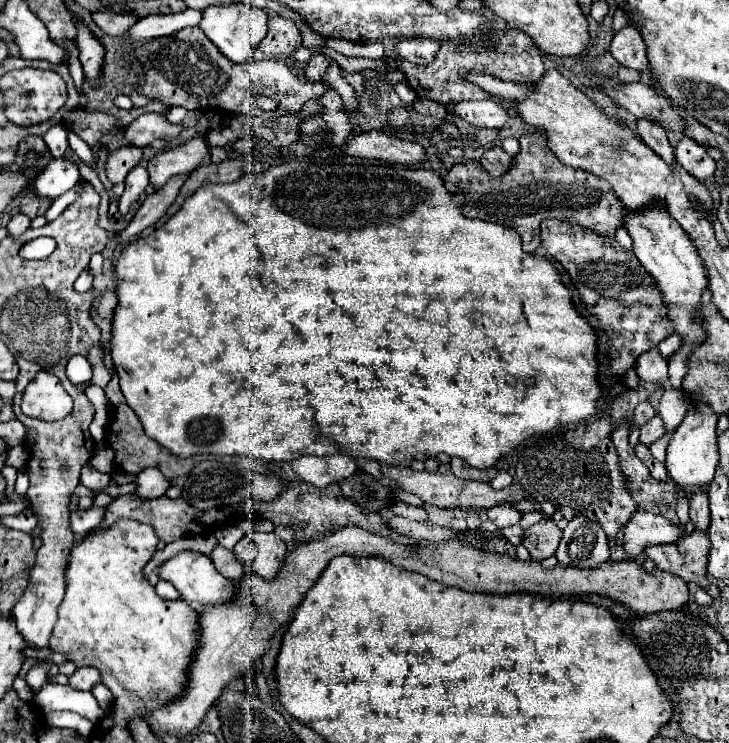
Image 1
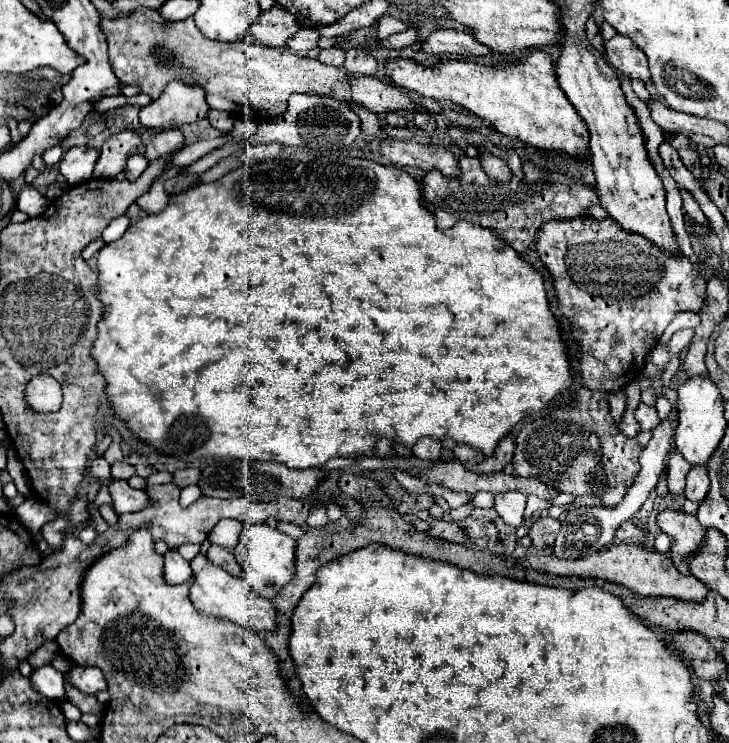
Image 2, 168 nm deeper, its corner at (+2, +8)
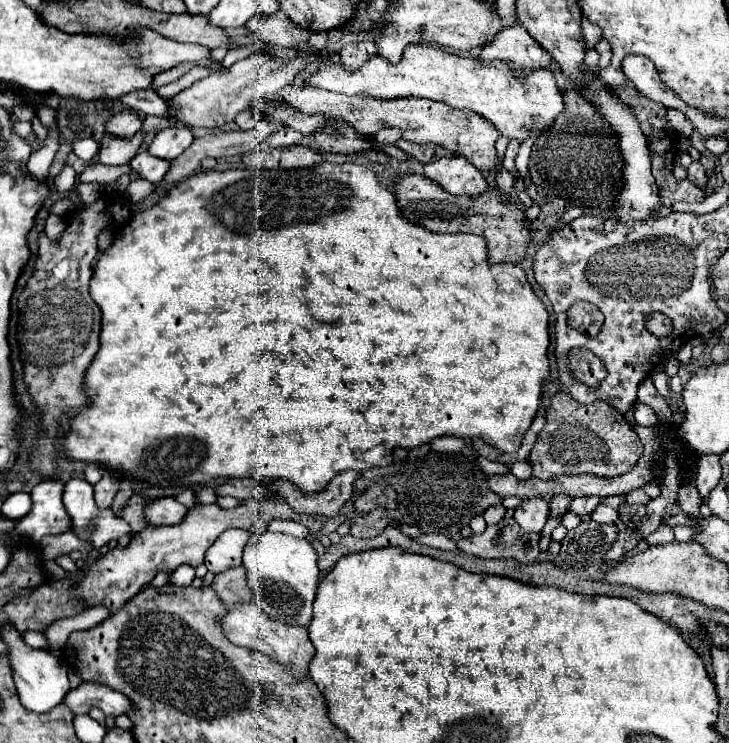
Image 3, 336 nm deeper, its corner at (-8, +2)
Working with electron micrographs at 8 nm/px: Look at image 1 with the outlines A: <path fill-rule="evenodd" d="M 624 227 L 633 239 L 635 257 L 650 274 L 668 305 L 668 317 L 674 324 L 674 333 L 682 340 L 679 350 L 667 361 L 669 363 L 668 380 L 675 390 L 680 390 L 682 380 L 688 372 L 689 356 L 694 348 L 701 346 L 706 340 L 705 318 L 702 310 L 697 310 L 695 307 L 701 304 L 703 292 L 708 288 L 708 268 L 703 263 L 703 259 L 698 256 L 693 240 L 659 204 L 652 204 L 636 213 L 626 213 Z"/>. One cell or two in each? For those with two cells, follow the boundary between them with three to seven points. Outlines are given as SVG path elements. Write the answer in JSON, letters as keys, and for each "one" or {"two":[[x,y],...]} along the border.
{"A":"one"}

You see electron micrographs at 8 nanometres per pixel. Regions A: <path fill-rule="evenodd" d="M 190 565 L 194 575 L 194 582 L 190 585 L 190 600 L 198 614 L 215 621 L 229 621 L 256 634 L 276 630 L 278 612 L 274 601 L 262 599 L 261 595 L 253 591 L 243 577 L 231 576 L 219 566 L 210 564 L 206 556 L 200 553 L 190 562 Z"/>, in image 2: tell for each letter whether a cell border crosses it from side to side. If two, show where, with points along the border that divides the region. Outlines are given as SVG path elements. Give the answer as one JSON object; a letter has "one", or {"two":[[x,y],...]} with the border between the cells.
{"A":"one"}

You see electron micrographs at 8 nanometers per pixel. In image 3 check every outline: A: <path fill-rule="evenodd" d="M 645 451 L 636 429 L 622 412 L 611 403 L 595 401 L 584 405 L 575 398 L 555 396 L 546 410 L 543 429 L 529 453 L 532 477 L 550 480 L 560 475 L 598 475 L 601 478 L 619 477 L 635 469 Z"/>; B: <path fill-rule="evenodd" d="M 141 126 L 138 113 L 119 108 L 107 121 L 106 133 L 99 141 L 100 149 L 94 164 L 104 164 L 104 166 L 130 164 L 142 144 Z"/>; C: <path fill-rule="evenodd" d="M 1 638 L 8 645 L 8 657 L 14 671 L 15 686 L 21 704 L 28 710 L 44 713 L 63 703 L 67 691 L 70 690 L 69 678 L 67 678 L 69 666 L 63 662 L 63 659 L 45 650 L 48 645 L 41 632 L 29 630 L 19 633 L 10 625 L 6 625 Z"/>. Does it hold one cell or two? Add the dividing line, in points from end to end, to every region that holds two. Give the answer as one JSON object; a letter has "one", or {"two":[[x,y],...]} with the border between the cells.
{"A":"one","B":{"two":[[139,131],[128,139],[121,139],[105,133]]},"C":{"two":[[21,633],[20,637],[26,643],[32,647],[44,649]]}}

